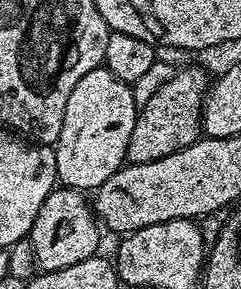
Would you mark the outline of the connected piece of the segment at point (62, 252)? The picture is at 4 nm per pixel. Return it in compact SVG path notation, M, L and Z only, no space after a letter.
M55 186L48 197L44 197L44 205L40 205L40 213L36 213L36 221L32 221L28 236L36 253L37 270L68 269L68 265L76 265L95 255L99 250L98 227L100 231L99 220L88 210L88 199L83 192L72 187Z

